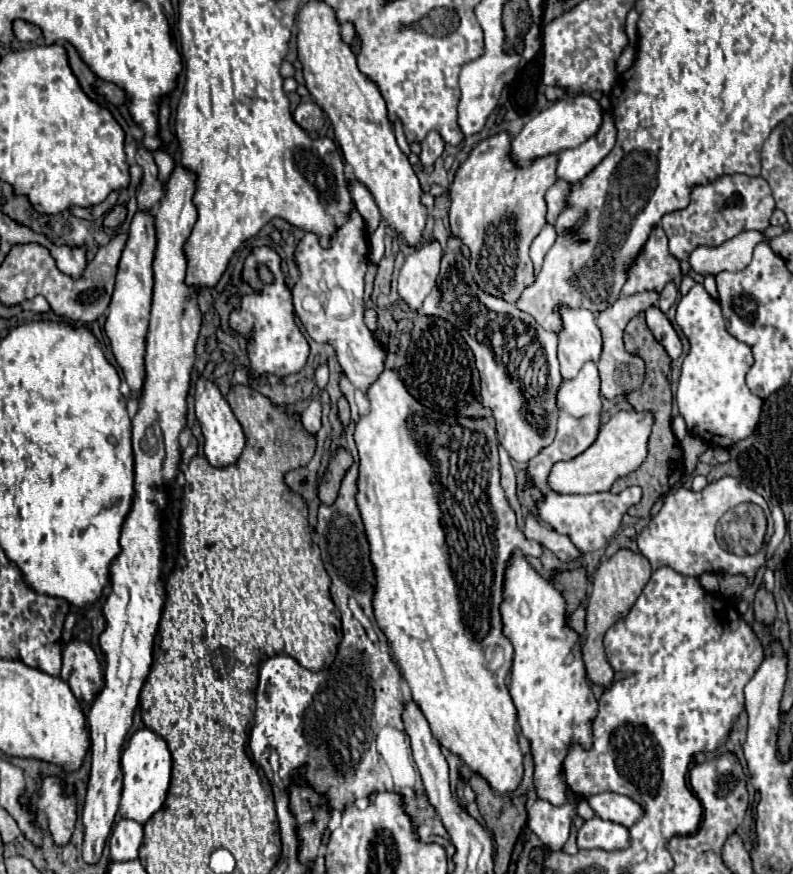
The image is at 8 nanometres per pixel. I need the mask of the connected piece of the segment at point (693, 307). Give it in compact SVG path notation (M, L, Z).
M694 284L692 290L682 296L676 308L676 322L690 342L676 390L678 410L690 434L706 440L710 446L728 448L754 432L762 412L762 398L754 396L744 380L754 362L752 350L726 332L720 304L710 298L702 284Z

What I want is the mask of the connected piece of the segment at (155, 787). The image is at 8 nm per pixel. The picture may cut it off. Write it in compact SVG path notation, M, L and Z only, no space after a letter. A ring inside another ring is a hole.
M148 728L138 730L122 752L124 790L122 790L120 810L118 810L120 816L144 824L154 812L158 812L166 800L166 792L170 784L170 768L172 768L172 758L166 740Z

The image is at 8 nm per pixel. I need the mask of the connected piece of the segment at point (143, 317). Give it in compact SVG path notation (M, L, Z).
M138 210L130 224L130 236L120 258L116 288L114 288L114 296L108 308L108 318L104 324L104 330L112 344L112 352L120 368L124 370L132 396L140 392L144 382L144 348L146 348L146 332L148 332L152 286L154 286L152 262L154 262L154 216L148 210Z

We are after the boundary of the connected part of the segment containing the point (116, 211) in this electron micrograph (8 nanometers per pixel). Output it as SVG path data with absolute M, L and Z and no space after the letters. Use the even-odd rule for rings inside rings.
M114 206L106 216L104 216L104 226L108 226L108 228L116 228L116 226L120 226L122 222L124 222L124 218L126 218L126 206Z

